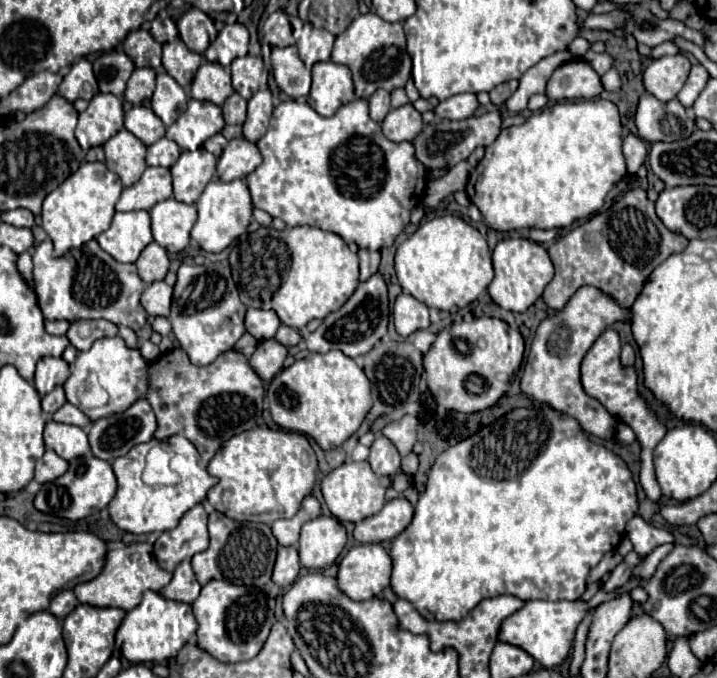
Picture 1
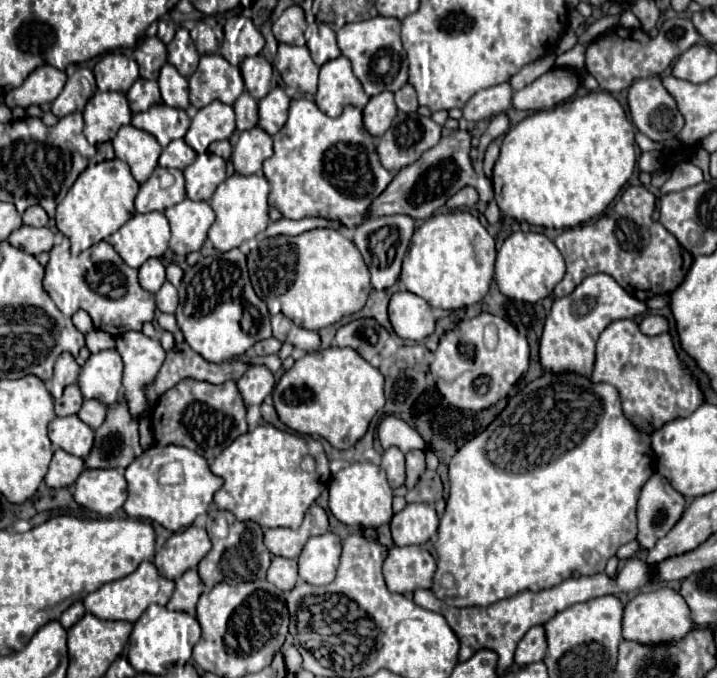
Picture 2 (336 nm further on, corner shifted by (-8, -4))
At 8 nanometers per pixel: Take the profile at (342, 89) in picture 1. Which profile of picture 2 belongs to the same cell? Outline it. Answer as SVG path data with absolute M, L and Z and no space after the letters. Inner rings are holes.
M347 57L325 63L319 73L319 91L315 95L317 107L329 117L339 117L347 105L363 109L369 97L365 95L359 79L353 75Z

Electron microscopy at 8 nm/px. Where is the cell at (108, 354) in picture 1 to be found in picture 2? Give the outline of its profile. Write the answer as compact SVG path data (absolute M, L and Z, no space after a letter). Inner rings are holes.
M117 349L91 355L79 373L79 389L85 399L97 399L103 405L117 403L121 397L123 361Z

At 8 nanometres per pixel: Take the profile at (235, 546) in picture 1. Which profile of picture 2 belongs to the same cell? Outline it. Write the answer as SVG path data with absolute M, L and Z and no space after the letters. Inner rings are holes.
M229 521L229 535L225 539L219 539L215 535L211 535L213 547L211 551L201 559L199 563L199 575L203 579L203 583L211 589L217 583L241 583L241 581L257 581L257 579L265 579L265 573L271 565L271 553L263 543L263 529L255 529L249 523L241 523L241 521Z

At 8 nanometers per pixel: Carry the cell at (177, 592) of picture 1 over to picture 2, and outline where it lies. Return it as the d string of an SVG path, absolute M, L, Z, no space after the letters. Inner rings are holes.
M195 569L185 571L179 579L175 579L175 593L167 603L167 609L171 611L185 611L189 615L195 615L195 605L205 591L205 585Z

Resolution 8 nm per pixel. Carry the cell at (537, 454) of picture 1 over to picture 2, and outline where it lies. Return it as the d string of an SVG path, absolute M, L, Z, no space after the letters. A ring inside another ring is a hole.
M543 373L539 379L531 381L521 393L513 395L507 403L507 407L497 415L497 419L477 437L467 441L451 459L449 463L449 499L445 513L439 519L437 529L437 571L433 575L433 587L431 591L439 599L455 597L455 607L487 607L491 603L497 603L499 599L511 597L521 591L541 591L559 585L561 581L573 577L573 573L581 575L597 575L603 571L609 557L613 557L619 549L619 545L625 545L635 539L637 535L637 499L643 483L653 473L651 469L651 445L649 435L643 435L637 431L623 415L621 411L621 399L609 383L593 383L587 377L575 375L575 373Z

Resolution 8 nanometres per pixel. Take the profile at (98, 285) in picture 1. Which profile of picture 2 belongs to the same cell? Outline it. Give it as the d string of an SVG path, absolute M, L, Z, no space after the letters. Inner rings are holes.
M63 239L49 251L49 263L45 265L43 289L53 299L53 303L71 317L75 311L83 309L91 315L95 329L107 331L113 337L123 335L125 331L141 331L141 327L155 317L155 295L145 291L137 281L137 269L131 269L117 251L99 241L89 249L89 259L93 263L95 273L87 275L87 267L77 257L69 253L69 241Z

